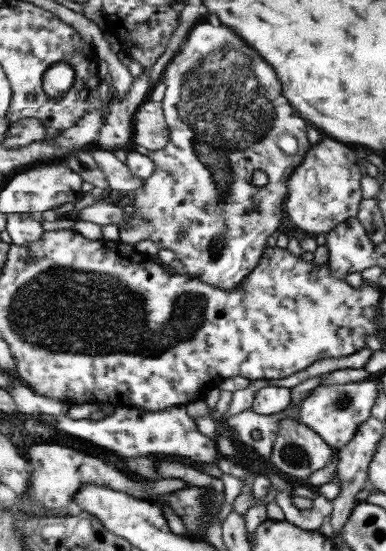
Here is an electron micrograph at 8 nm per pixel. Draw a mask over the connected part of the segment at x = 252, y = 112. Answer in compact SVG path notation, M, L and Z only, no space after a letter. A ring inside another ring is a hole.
M204 18L189 31L187 38L179 49L179 54L175 55L165 68L162 79L167 84L167 91L163 101L166 117L172 130L171 142L167 145L167 148L153 151L150 155L156 160L158 167L156 173L145 182L145 187L135 193L133 205L135 205L136 210L132 214L131 222L127 221L125 225L119 227L122 240L127 244L131 243L131 246L137 246L142 240L154 240L160 249L173 251L176 259L184 264L185 270L189 275L198 277L217 288L238 290L250 274L261 266L267 254L267 248L269 248L269 238L275 232L283 231L284 222L289 219L286 212L286 202L289 198L290 180L294 175L295 169L303 164L307 153L313 146L309 142L309 132L307 132L307 128L311 124L296 107L293 108L294 105L289 100L289 97L285 98L284 82L279 78L277 70L259 54L259 50L255 50L247 40L243 40L229 26L213 26ZM257 170L263 170L268 173L270 182L268 185L255 186L253 184L253 178L255 178Z

